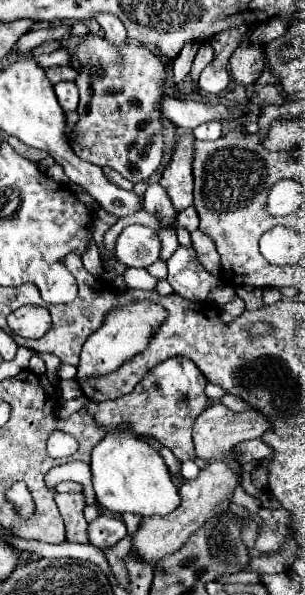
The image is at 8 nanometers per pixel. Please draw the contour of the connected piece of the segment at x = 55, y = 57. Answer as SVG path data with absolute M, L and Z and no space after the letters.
M61 47L61 49L57 49L57 51L49 53L49 55L39 55L35 59L45 69L47 67L55 67L55 65L69 65L71 63L71 55L69 55L69 51L65 47Z

